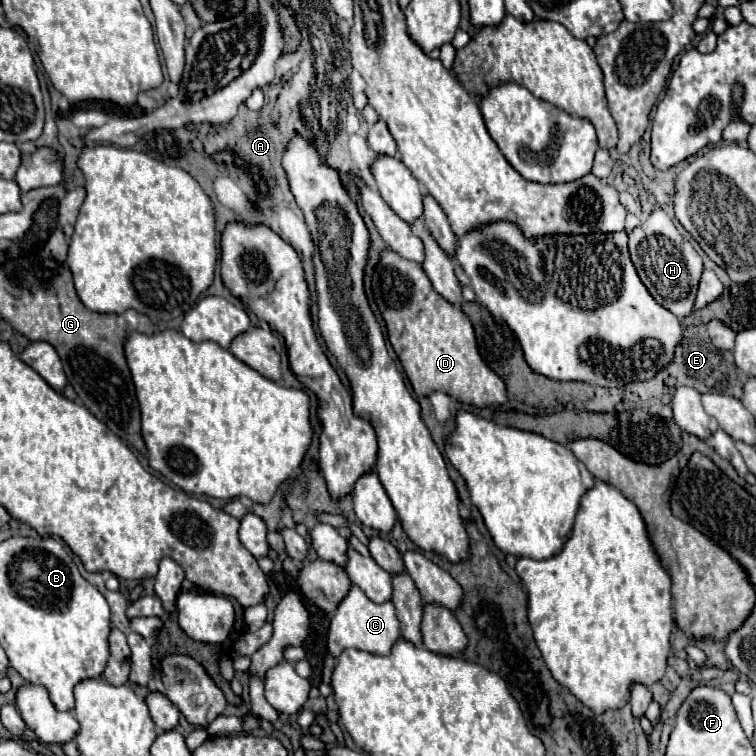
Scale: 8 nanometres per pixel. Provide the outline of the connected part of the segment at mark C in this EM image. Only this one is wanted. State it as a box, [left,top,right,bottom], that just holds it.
[328,586,400,656]

